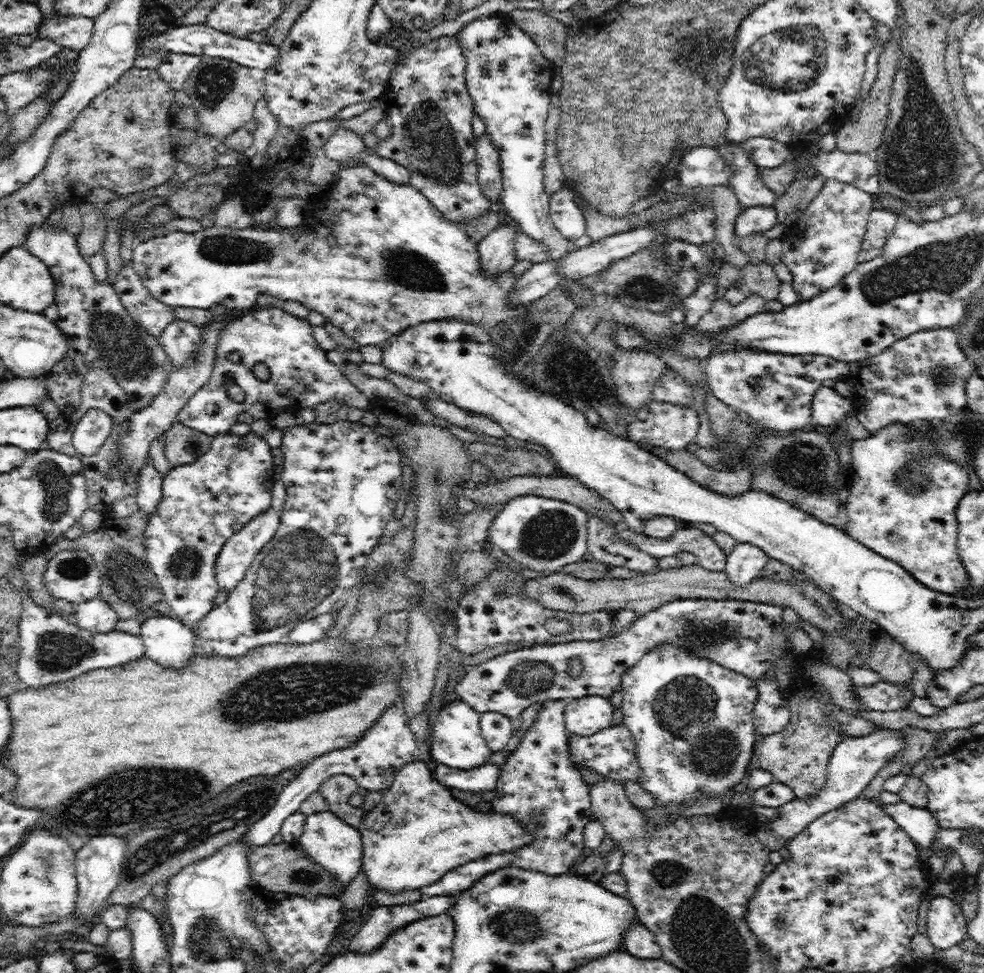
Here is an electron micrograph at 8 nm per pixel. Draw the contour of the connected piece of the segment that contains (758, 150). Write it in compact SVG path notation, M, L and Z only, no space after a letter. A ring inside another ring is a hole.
M756 137L740 142L742 149L746 149L746 155L752 163L759 168L772 169L794 160L792 150L784 143L766 137Z

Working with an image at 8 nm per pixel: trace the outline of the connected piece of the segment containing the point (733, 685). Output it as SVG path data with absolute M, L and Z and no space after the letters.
M662 644L656 646L654 650L646 652L640 660L622 674L621 693L623 694L622 714L623 724L629 728L638 757L638 766L640 767L640 779L638 783L646 792L650 793L656 799L656 805L668 804L694 804L699 800L701 795L706 797L714 797L715 795L724 795L728 790L734 789L737 785L745 782L745 778L749 774L746 766L755 756L756 732L754 723L752 723L752 710L758 698L758 685L756 681L748 678L744 674L737 673L734 670L720 666L717 662L712 662L707 658L698 658L689 650L677 646L677 644Z

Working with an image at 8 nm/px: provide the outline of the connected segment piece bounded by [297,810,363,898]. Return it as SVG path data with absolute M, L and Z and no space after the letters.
M328 810L307 816L304 830L302 830L301 838L298 840L297 844L304 850L304 853L307 854L311 860L318 862L318 865L322 865L324 869L330 871L330 877L334 877L334 881L336 881L338 885L342 885L342 888L336 892L336 896L330 897L339 898L344 888L346 888L348 884L354 880L354 877L361 871L363 843L358 829L349 826L346 824L346 822L344 822L344 820L336 817L332 812L329 812Z

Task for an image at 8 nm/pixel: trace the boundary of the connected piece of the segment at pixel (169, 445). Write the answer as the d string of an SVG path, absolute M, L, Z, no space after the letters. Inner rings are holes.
M176 421L166 434L165 456L172 467L194 462L206 454L214 438L192 430L189 426Z

